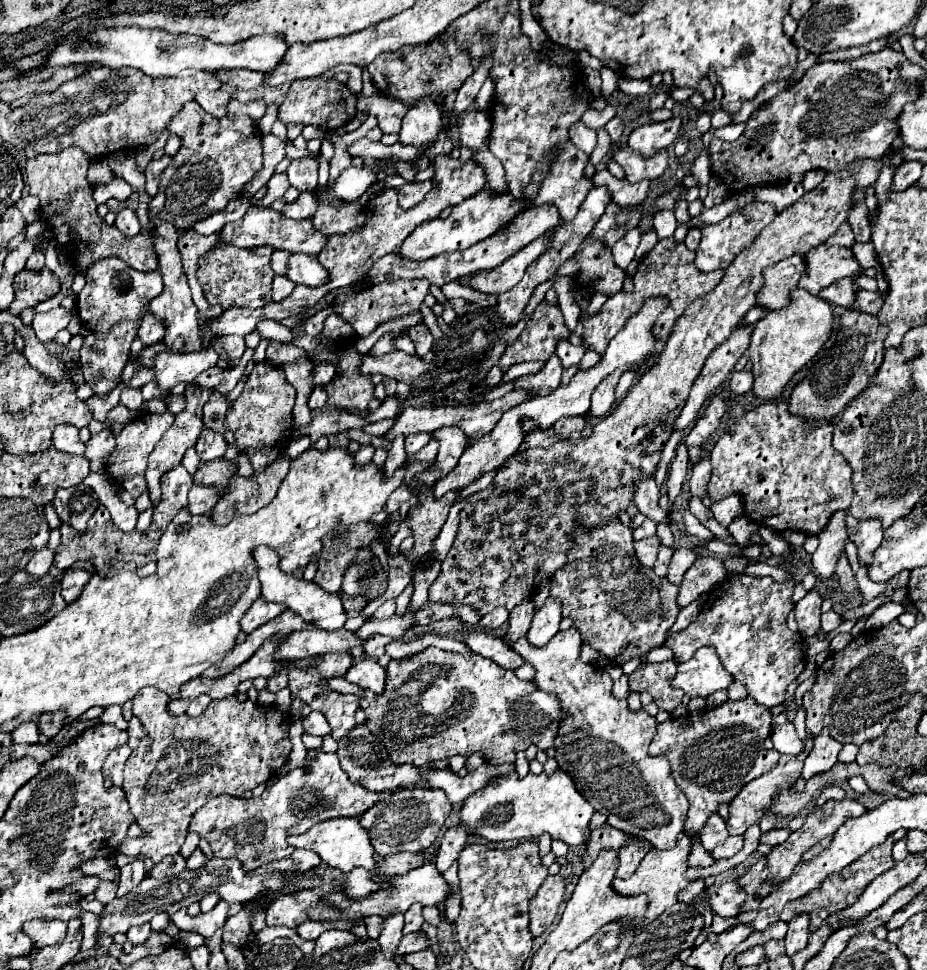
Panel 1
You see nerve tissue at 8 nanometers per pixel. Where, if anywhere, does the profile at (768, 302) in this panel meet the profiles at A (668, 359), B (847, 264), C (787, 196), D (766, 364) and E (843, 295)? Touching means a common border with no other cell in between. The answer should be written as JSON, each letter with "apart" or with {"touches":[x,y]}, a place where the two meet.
{"A":{"touches":[772,265]},"B":{"touches":[806,270]},"C":"apart","D":{"touches":[788,302]},"E":"apart"}

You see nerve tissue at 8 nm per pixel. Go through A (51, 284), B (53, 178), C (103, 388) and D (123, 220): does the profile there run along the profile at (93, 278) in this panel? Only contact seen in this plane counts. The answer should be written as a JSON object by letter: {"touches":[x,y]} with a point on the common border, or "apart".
{"A":"apart","B":{"touches":[123,261]},"C":{"touches":[115,325]},"D":"apart"}

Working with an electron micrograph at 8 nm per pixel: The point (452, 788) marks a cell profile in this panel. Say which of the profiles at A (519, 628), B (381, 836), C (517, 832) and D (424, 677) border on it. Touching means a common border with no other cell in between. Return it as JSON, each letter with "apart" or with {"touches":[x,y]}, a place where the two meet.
{"A":"apart","B":{"touches":[443,791]},"C":{"touches":[486,784]},"D":{"touches":[498,765]}}

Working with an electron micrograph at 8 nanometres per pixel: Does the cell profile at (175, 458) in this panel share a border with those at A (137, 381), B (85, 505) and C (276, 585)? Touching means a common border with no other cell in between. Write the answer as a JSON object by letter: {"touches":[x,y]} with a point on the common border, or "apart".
{"A":"apart","B":"apart","C":"apart"}

